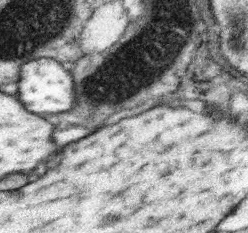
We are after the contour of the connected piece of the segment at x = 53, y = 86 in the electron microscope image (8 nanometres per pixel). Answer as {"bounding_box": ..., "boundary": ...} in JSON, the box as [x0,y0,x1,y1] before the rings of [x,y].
{"bounding_box":[18,58,74,113],"boundary":[[[38,58],[22,64],[19,69],[18,99],[30,113],[62,113],[74,105],[74,81],[72,74],[52,58]]]}

